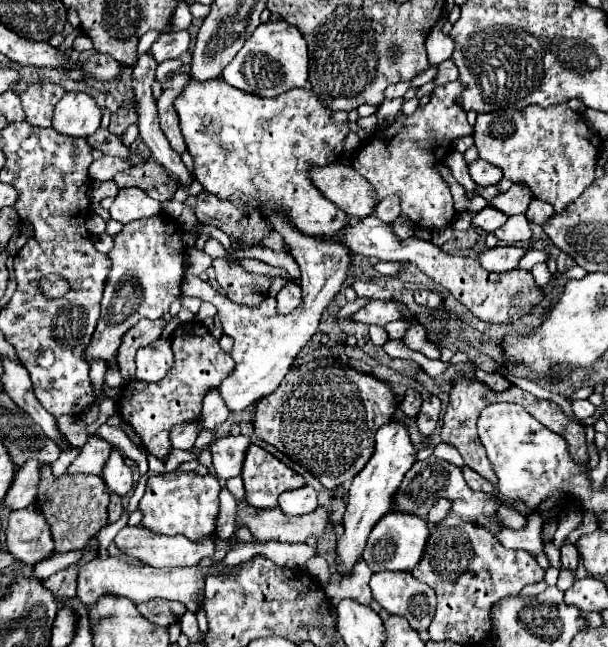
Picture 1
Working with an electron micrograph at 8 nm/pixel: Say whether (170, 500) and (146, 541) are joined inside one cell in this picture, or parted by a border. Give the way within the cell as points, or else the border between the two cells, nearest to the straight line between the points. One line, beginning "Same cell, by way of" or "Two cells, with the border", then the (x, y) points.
Two cells, with the border (141, 525), (149, 529), (149, 531), (158, 534), (183, 534), (196, 542), (199, 542), (204, 536), (215, 535)

